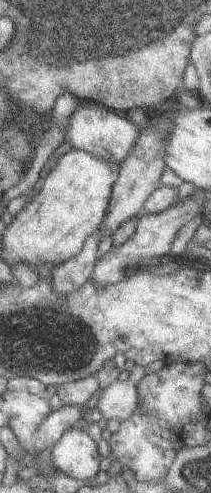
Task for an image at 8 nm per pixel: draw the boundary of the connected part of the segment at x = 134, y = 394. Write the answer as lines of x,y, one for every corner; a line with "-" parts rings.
117,380
101,392
96,406
107,420
127,420
138,408
138,390
130,380

